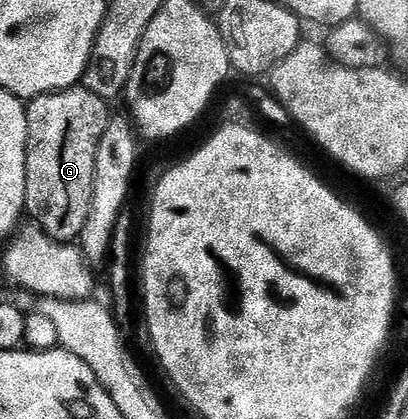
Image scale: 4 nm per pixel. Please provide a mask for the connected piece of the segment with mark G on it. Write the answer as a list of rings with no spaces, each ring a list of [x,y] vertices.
[[[81,86],[66,88],[62,92],[49,92],[47,96],[38,96],[26,104],[26,117],[28,118],[28,142],[26,143],[26,211],[25,215],[33,223],[44,230],[53,240],[61,244],[68,244],[77,241],[84,230],[84,222],[88,222],[88,210],[92,202],[92,190],[94,189],[94,167],[96,166],[96,150],[100,146],[100,138],[108,126],[112,115],[111,105],[101,100],[96,94]]]

